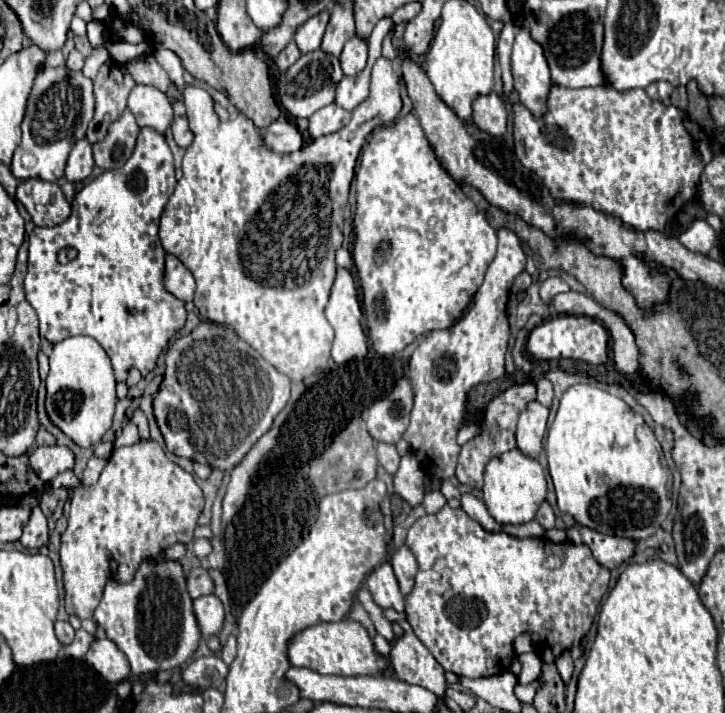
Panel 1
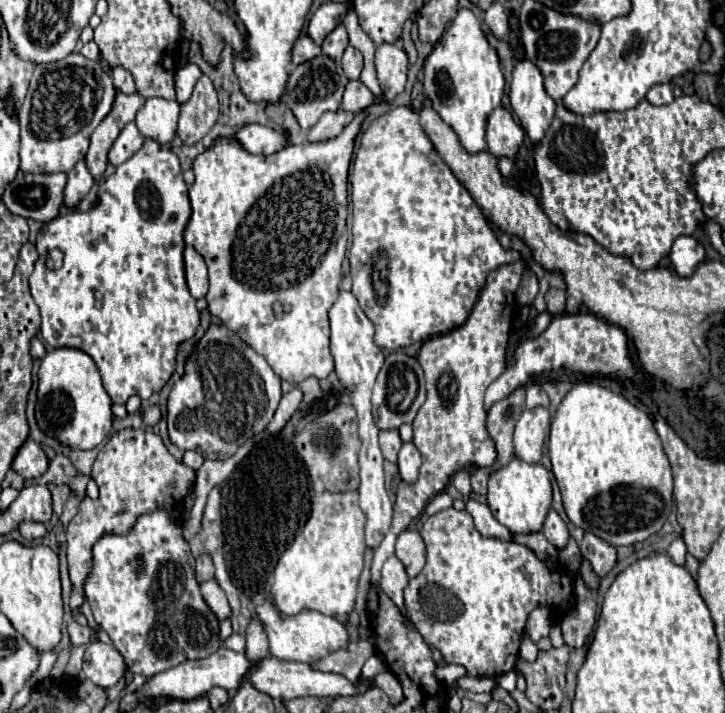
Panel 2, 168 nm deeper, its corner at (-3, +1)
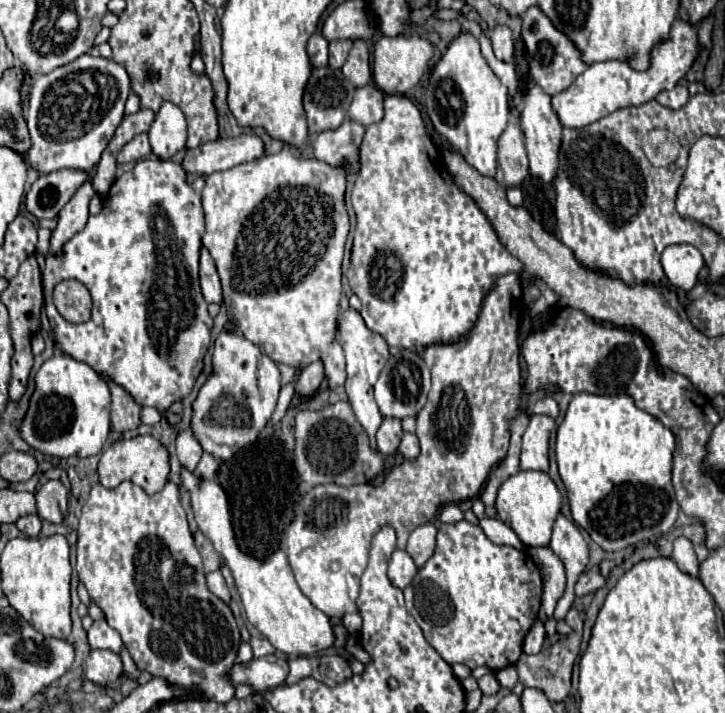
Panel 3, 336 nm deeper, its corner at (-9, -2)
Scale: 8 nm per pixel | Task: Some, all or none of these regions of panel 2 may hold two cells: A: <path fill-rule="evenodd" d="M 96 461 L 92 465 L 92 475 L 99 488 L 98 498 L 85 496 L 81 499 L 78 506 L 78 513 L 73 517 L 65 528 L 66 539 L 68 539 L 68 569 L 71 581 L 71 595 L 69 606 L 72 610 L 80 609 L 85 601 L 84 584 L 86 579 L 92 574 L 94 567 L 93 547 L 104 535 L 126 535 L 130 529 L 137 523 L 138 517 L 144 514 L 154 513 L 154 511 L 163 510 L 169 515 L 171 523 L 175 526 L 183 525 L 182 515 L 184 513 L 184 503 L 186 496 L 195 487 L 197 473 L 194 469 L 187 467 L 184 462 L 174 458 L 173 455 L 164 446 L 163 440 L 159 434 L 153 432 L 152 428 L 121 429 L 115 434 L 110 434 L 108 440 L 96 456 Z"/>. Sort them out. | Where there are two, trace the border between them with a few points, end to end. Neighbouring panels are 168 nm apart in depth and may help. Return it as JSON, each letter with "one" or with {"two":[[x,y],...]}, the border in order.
{"A":"one"}

